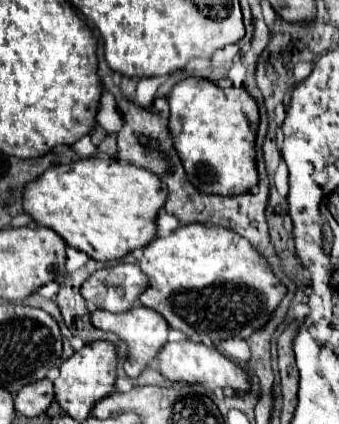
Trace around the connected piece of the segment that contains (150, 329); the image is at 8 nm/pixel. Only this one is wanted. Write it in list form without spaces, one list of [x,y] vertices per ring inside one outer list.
[[[132,307],[132,309],[124,311],[124,313],[108,313],[108,311],[100,311],[98,309],[98,311],[90,313],[90,319],[92,319],[92,325],[96,329],[114,333],[124,343],[128,343],[128,359],[124,361],[124,371],[132,379],[136,379],[140,375],[140,371],[148,365],[148,361],[154,359],[156,353],[168,341],[168,329],[170,329],[168,323],[156,311],[152,311],[148,307]]]

